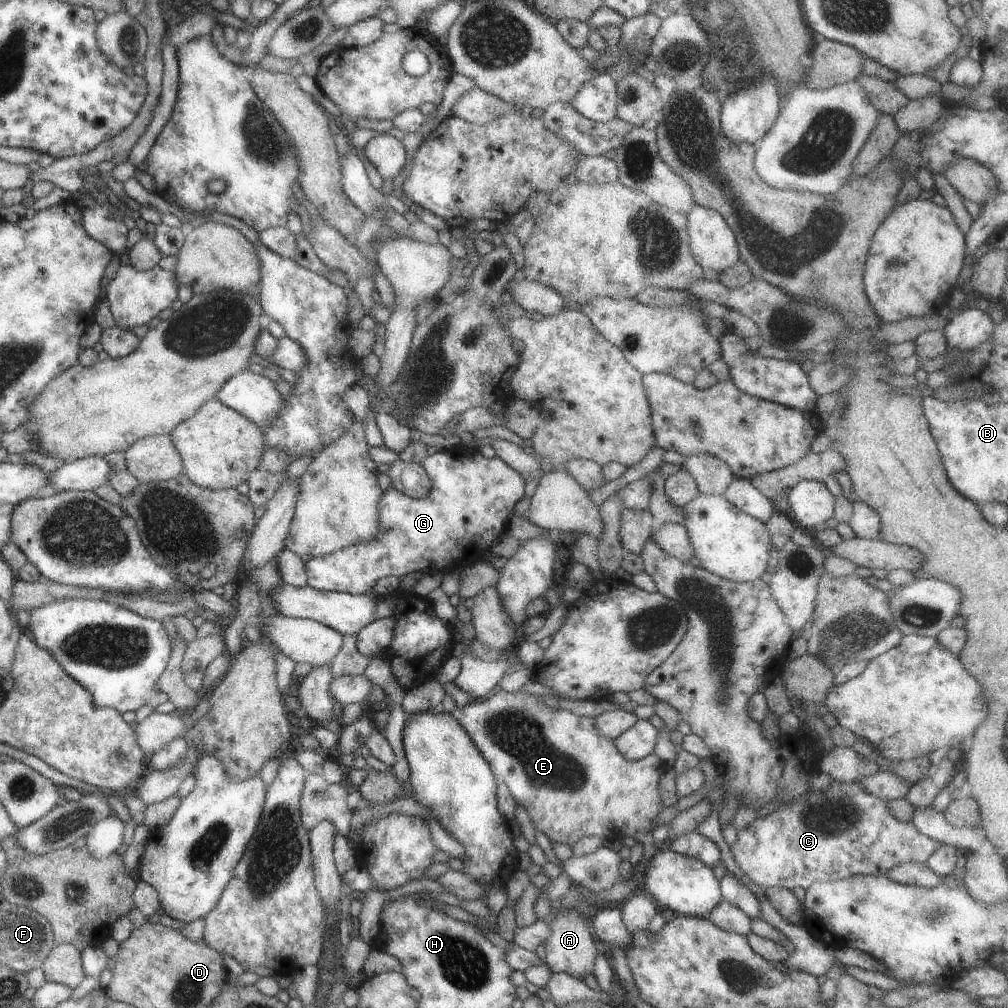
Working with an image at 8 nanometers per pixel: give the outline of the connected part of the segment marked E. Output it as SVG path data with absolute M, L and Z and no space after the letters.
M497 689L489 698L473 700L461 710L453 708L450 715L469 735L497 781L507 786L517 806L525 808L534 828L551 843L571 846L586 836L607 840L625 836L636 838L641 833L651 832L653 818L664 808L658 791L663 772L658 757L649 753L636 761L623 758L612 740L597 734L594 718L549 708L542 703L541 696L522 690L505 693Z

